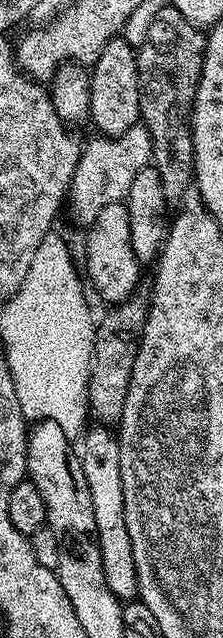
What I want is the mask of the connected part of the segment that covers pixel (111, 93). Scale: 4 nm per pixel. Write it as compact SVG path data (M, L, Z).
M125 37L113 38L100 52L100 56L94 62L90 70L90 117L89 121L99 135L107 138L115 138L128 128L139 125L140 122L140 92L138 91L138 55L135 47L126 43Z

